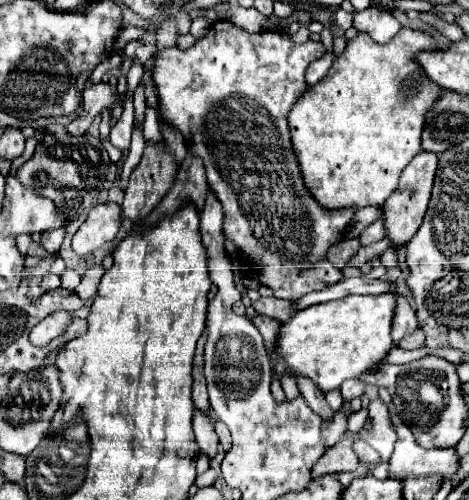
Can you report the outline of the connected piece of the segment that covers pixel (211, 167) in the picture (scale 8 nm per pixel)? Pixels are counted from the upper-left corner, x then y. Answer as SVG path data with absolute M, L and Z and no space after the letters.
M218 20L204 38L194 42L194 46L188 50L160 50L154 54L152 64L152 80L160 104L158 116L164 124L180 130L188 142L192 140L190 154L202 158L208 186L224 210L224 236L230 238L246 258L260 256L266 266L256 272L258 282L272 288L278 298L290 302L300 298L300 294L322 290L322 284L298 286L296 278L300 270L310 268L314 262L326 258L326 250L342 240L342 234L354 216L352 208L334 212L324 210L310 196L292 150L286 122L290 108L306 92L304 72L308 64L324 54L326 48L322 48L322 42L308 40L304 44L296 44L280 32L250 34L226 20Z

